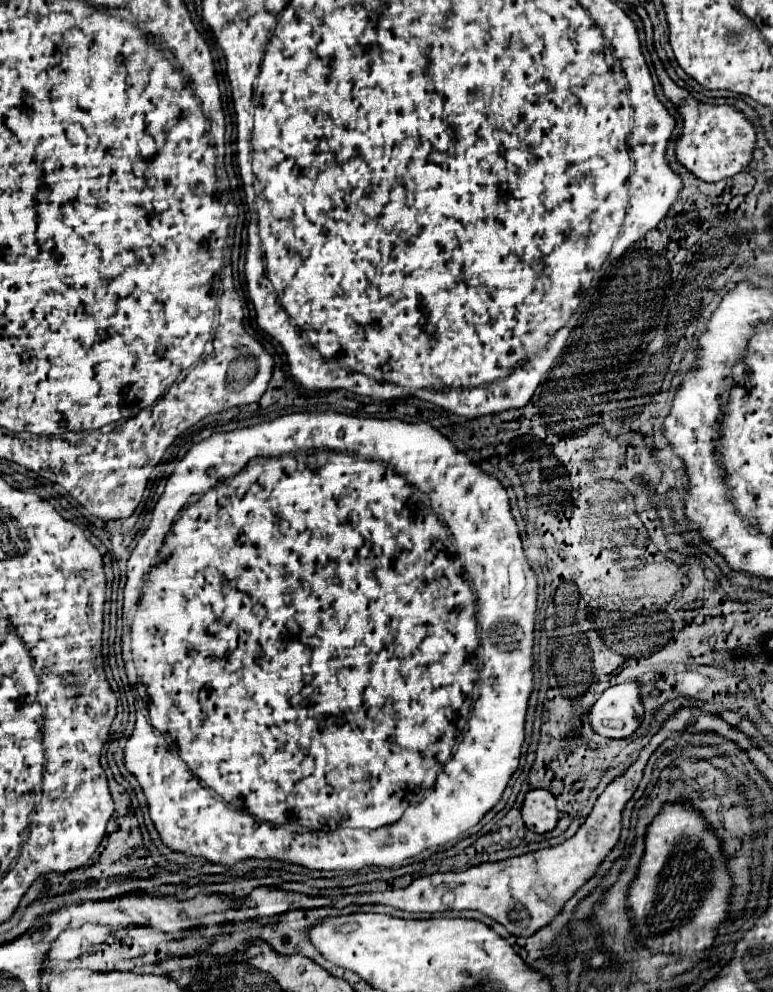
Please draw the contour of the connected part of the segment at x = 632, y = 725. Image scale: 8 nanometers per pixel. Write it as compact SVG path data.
M629 680L607 688L595 702L589 720L597 734L619 740L629 738L639 728L643 712L639 682Z

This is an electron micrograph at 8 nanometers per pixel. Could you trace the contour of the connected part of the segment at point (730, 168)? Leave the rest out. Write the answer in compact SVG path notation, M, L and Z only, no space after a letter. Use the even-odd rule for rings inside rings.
M675 84L673 88L663 88L663 94L675 104L683 118L683 128L675 146L675 158L693 176L703 182L719 182L739 174L749 164L755 146L755 128L737 108L727 104L701 104L687 90Z

